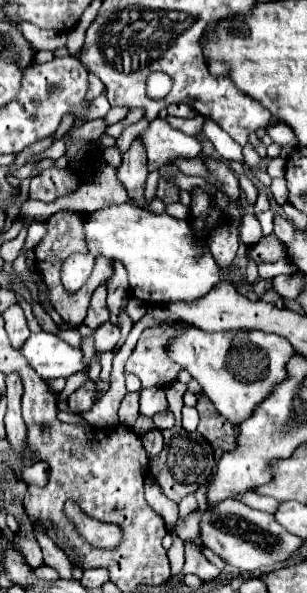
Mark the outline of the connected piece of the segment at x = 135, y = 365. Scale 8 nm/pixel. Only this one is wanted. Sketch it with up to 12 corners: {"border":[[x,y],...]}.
{"border":[[184,322],[146,328],[126,362],[142,386],[170,386],[182,366],[166,342]]}

